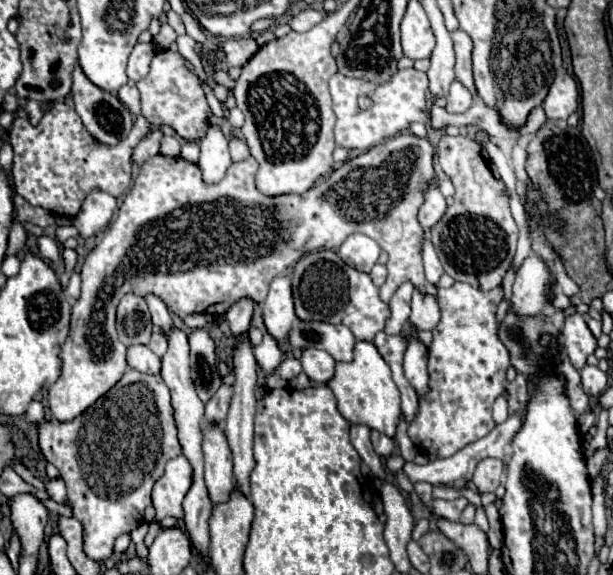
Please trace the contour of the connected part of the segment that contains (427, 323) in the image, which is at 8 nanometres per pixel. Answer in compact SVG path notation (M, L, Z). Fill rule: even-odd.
M415 290L413 300L411 300L409 322L417 330L433 330L439 322L437 298L433 294L421 294L421 290Z

